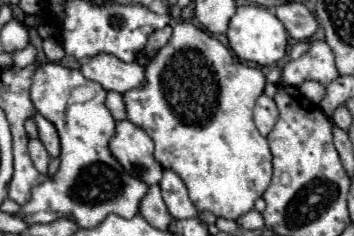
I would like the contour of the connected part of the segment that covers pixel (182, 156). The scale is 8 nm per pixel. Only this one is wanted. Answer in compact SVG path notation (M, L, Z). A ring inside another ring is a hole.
M182 20L174 26L174 32L172 32L172 38L168 40L166 46L162 46L156 56L146 64L144 68L144 76L146 76L146 84L142 84L140 88L134 88L134 90L128 90L124 92L124 104L126 104L126 114L128 114L128 120L134 122L136 126L144 128L154 144L156 144L156 150L154 150L154 158L162 164L162 168L168 168L172 172L176 172L182 180L184 180L184 186L188 188L188 196L194 204L194 208L198 212L202 210L208 210L220 218L228 218L228 220L238 220L240 216L244 216L246 212L250 212L254 208L254 200L260 198L264 194L264 190L268 188L270 184L270 178L272 178L272 154L270 154L270 148L268 148L268 142L264 136L260 136L260 132L256 130L254 126L254 120L252 120L252 108L256 104L256 98L264 92L264 86L266 86L266 78L262 74L260 68L250 65L248 63L238 62L235 60L232 52L220 44L218 38L210 36L208 32L204 32L202 28L194 26L192 22L188 20Z

